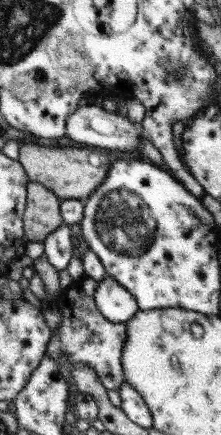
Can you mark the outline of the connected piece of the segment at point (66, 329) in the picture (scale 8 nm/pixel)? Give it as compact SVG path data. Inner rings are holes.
M82 277L73 280L71 285L61 295L62 313L64 321L61 321L61 330L52 336L52 341L47 350L47 357L60 361L65 356L70 364L70 369L76 365L84 365L92 369L98 377L102 387L107 390L118 391L123 381L123 344L127 339L127 327L122 323L110 322L99 313L95 307L94 294L98 288L95 278ZM68 311L70 311L70 323L68 323Z

